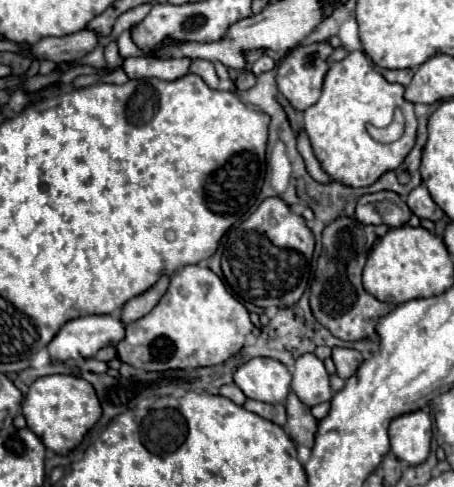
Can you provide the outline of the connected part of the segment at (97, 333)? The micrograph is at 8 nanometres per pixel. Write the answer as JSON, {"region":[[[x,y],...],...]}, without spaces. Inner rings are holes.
{"region":[[[83,316],[83,318],[75,318],[75,320],[69,320],[67,324],[63,324],[63,328],[49,342],[47,350],[49,350],[49,356],[53,362],[85,360],[85,358],[93,358],[101,348],[113,346],[119,340],[123,340],[123,332],[125,332],[125,326],[115,316]]]}

